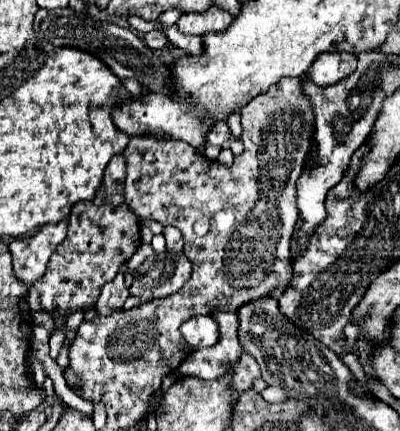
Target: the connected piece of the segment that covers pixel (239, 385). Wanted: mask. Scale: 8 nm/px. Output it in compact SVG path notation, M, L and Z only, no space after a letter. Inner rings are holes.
M243 352L241 356L241 362L237 366L231 368L233 370L233 388L237 392L243 392L243 390L249 390L253 386L253 382L257 378L261 378L261 370L259 370L259 364L255 362L255 358L247 352Z

